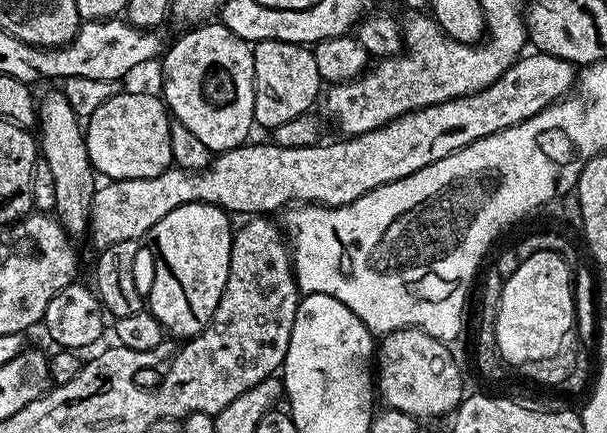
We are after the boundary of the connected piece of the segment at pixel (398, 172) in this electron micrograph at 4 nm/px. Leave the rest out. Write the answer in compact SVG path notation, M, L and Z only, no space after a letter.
M528 52L519 58L516 63L510 68L506 68L506 72L498 80L494 80L494 84L490 84L486 88L482 88L473 94L467 94L461 98L451 98L442 104L434 104L427 106L421 110L415 110L409 114L404 114L401 118L395 118L393 122L388 122L382 128L374 128L365 134L354 134L345 137L344 142L328 142L325 144L317 144L306 147L280 147L276 146L271 140L265 142L253 141L251 144L243 146L235 146L229 150L219 151L209 162L204 170L182 170L179 168L169 168L163 170L158 176L153 178L121 178L119 180L108 180L97 189L92 204L92 221L90 223L90 238L97 242L97 247L113 246L122 240L140 240L147 235L150 228L154 228L154 224L158 224L158 220L162 220L162 216L167 216L169 212L174 212L174 208L182 208L182 204L194 204L195 202L209 202L212 206L220 206L223 210L227 210L229 215L237 216L236 214L244 214L243 216L268 216L273 212L271 210L283 211L285 208L291 207L293 204L315 204L318 206L345 206L354 200L358 200L358 196L366 196L366 192L370 192L374 188L378 188L382 184L390 184L394 180L402 180L406 176L410 176L414 172L418 172L418 168L426 168L430 164L434 164L438 160L442 160L446 156L450 156L454 152L458 152L462 148L466 148L470 144L474 144L474 140L482 140L486 136L490 136L494 132L502 132L506 128L510 128L514 124L522 124L522 120L530 120L530 116L534 116L538 112L542 112L547 106L553 106L554 103L561 101L571 91L572 87L578 81L578 70L575 65L566 60L562 60L558 56L550 56L549 54L541 54L539 52Z

